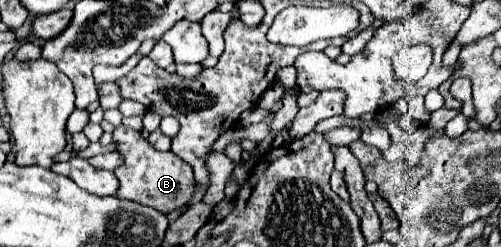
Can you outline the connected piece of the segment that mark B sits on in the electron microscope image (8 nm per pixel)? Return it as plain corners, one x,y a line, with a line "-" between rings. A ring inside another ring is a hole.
119,125
113,131
113,143
119,145
117,151
123,155
123,165
119,165
113,171
115,177
119,179
119,189
117,189
115,197
153,207
165,215
169,211
187,207
193,193
197,191
191,165
187,165
172,151
157,151
139,131
125,127
125,125

